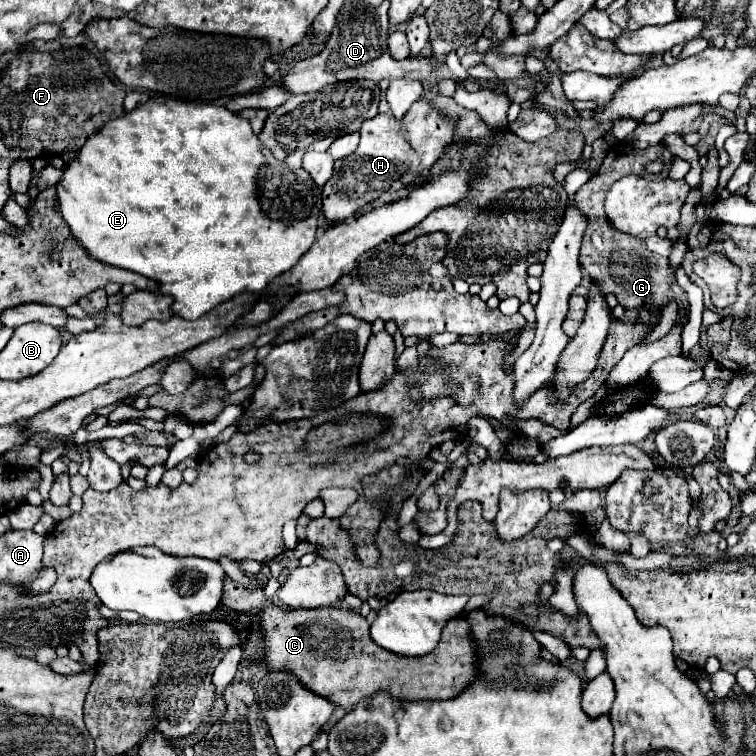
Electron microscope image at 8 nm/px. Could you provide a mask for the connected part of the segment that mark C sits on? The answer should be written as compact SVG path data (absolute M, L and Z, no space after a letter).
M226 578L222 604L238 614L260 618L264 638L262 666L266 672L288 672L310 692L330 700L334 706L352 708L376 692L388 692L400 702L454 698L474 678L474 646L468 636L466 618L452 618L442 630L438 646L418 660L394 656L372 642L368 622L352 610L336 606L316 610L286 610L264 596L262 590L248 592L238 582Z

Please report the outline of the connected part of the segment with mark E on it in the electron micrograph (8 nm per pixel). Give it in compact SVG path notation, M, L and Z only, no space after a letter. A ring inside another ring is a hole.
M154 96L146 104L138 106L136 110L112 120L100 132L94 132L84 148L78 150L78 158L72 160L66 170L64 178L56 184L58 188L58 202L60 212L66 224L70 226L72 234L82 242L82 246L96 258L112 266L120 266L124 270L142 274L154 282L158 282L160 294L170 294L174 298L172 312L184 320L196 320L216 304L224 302L242 292L268 292L268 286L276 274L290 270L300 256L314 244L316 230L318 230L318 214L322 212L322 196L320 188L314 184L310 174L302 168L292 170L286 164L278 162L270 150L266 150L258 136L252 132L250 122L238 114L232 114L224 106L212 104L188 104L170 96Z

